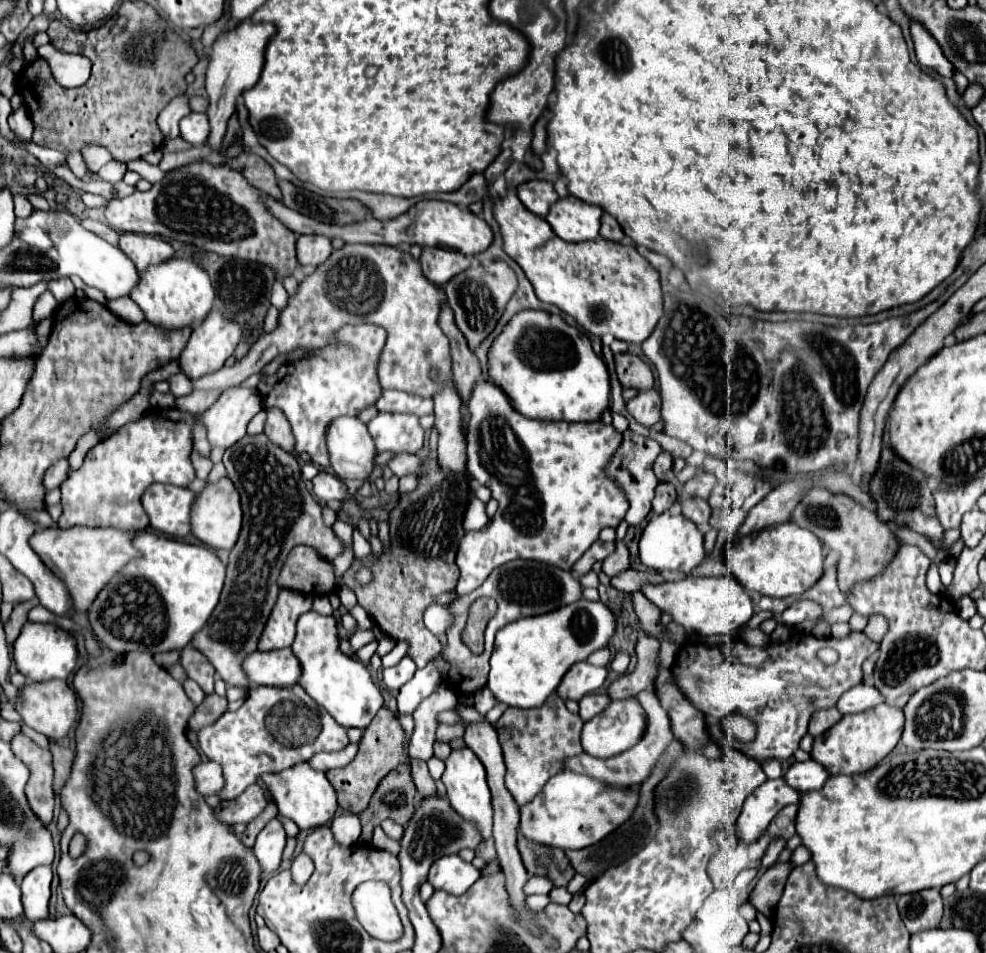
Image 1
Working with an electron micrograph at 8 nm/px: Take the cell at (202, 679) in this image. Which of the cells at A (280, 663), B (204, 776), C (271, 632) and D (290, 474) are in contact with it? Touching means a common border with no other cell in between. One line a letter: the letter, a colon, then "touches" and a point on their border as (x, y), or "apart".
A: apart
B: apart
C: apart
D: touches (205, 657)

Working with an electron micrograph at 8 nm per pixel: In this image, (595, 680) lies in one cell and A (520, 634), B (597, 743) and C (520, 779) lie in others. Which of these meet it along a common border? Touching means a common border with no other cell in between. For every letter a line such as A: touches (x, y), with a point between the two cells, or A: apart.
A: touches (567, 672)
B: apart
C: touches (560, 696)

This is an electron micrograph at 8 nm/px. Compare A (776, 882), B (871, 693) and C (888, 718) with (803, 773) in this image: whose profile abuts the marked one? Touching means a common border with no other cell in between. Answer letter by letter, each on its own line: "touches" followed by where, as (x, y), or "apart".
A: apart
B: apart
C: touches (821, 765)

